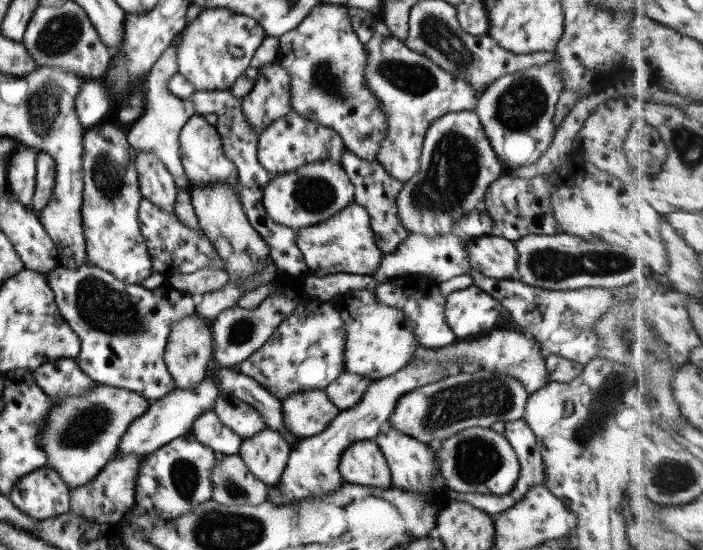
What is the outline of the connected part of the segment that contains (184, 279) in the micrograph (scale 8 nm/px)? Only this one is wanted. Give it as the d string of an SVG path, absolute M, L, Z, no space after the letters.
M198 269L188 274L176 274L167 277L167 284L182 292L200 297L206 292L222 290L229 282L227 272L224 269Z

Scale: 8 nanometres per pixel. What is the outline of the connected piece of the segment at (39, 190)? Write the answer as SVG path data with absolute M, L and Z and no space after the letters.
M38 152L35 164L36 188L34 191L34 209L42 210L52 196L56 184L56 162L44 152Z

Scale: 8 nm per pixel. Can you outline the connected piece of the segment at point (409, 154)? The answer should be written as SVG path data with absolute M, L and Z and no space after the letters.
M382 20L377 21L372 38L363 44L366 49L366 87L372 89L386 113L388 130L376 160L397 181L405 183L420 168L426 131L436 119L451 112L472 111L476 91L470 82L454 77L427 56L406 48Z

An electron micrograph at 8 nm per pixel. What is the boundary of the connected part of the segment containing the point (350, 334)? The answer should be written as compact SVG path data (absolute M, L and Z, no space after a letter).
M347 290L337 306L346 329L345 371L366 376L371 382L382 380L405 368L421 348L404 311L382 303L375 290Z

